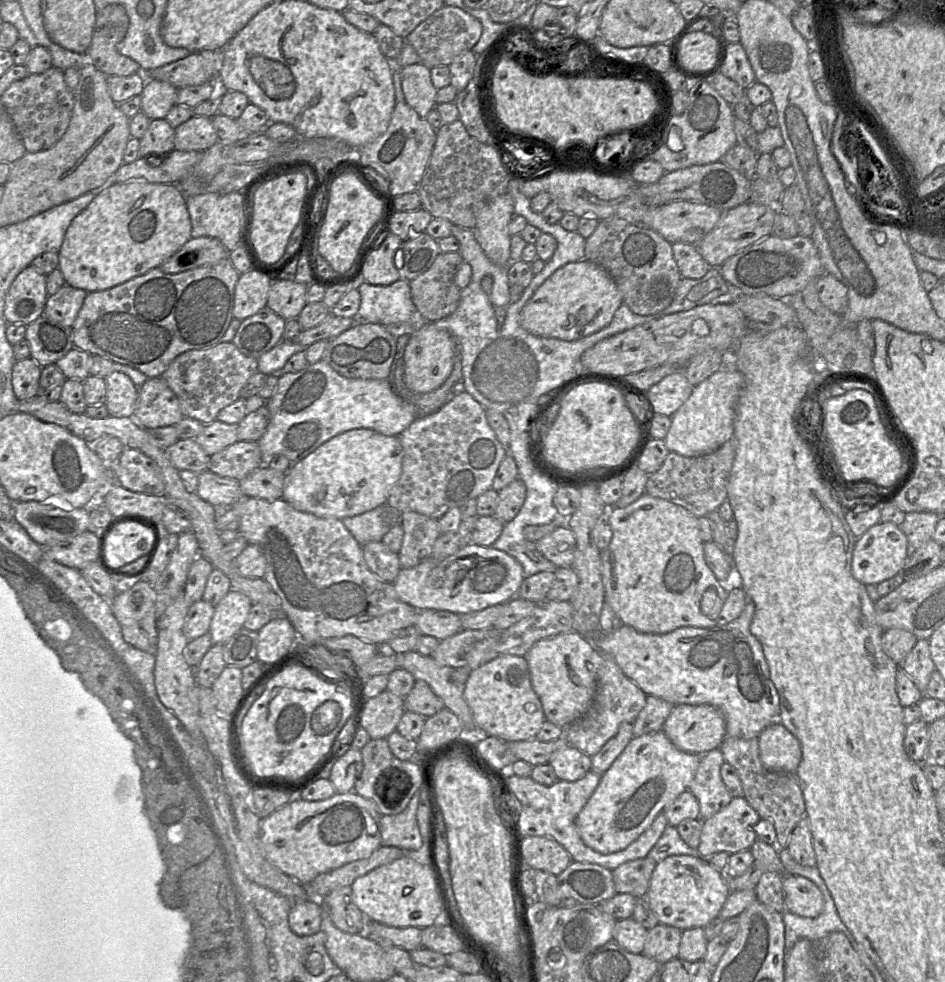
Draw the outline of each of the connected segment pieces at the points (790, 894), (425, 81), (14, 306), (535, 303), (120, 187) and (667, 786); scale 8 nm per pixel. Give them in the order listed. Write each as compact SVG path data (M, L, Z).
M785 875L782 886L786 911L808 918L816 918L823 912L822 892L811 880L799 875Z
M420 62L399 69L406 103L421 118L426 118L436 106L437 89L431 81L430 68Z
M31 265L16 276L5 298L4 317L8 324L28 325L43 314L49 296L46 276Z
M583 259L564 265L545 280L520 312L520 324L539 337L574 341L608 326L622 303L611 275L598 264Z
M129 180L113 183L104 189L69 225L58 251L59 265L65 284L88 293L103 291L160 267L191 239L191 220L186 195L177 184Z
M662 730L633 737L610 768L602 774L597 788L576 817L576 827L583 842L601 854L611 854L625 849L651 825L669 803L687 790L701 756L681 751L671 743Z

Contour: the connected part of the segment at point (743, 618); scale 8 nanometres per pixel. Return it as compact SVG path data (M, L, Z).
M747 601L744 610L734 621L713 628L681 627L666 634L646 634L622 624L609 634L590 640L603 655L611 656L623 673L646 695L658 697L672 704L716 707L726 722L726 736L742 739L756 738L779 717L779 696L770 679L769 668L761 643L750 632L755 605Z

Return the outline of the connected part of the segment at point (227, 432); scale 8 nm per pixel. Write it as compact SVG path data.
M218 420L204 425L201 433L194 439L211 456L239 441L236 424L226 424Z

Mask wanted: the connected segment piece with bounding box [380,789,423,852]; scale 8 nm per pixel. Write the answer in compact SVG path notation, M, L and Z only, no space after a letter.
M418 789L401 813L381 816L381 846L393 846L409 852L423 852L423 840L416 819L419 802Z

